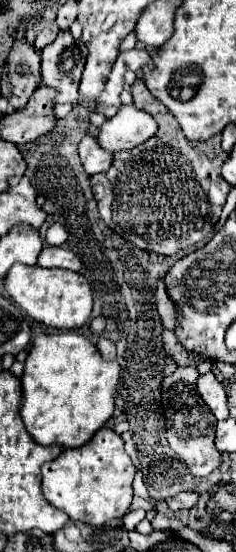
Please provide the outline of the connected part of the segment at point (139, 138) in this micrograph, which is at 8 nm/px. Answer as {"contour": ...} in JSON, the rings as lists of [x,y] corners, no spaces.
{"contour":[[[124,105],[98,129],[96,141],[102,149],[118,153],[144,143],[156,133],[156,129],[158,125],[148,113],[136,109],[134,105]]]}

